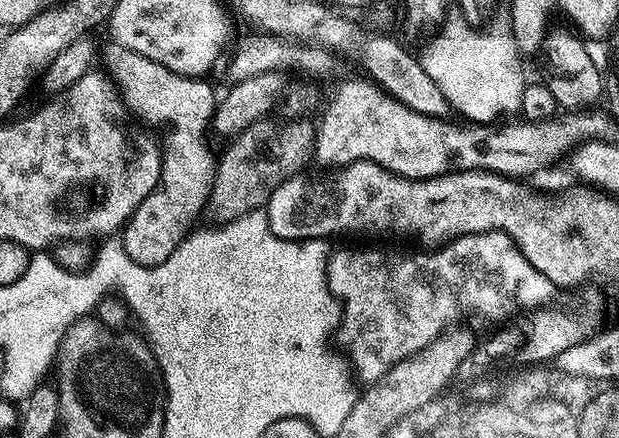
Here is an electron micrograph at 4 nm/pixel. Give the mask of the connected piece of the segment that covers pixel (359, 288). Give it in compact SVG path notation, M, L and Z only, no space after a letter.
M470 232L427 251L431 252L339 248L328 255L327 285L341 305L339 326L333 333L333 340L339 343L338 351L345 357L350 371L354 375L356 372L364 380L364 385L374 384L390 368L425 350L439 336L462 325L459 323L470 316L499 326L520 314L546 307L557 290L549 278L525 258L513 237L505 232Z

